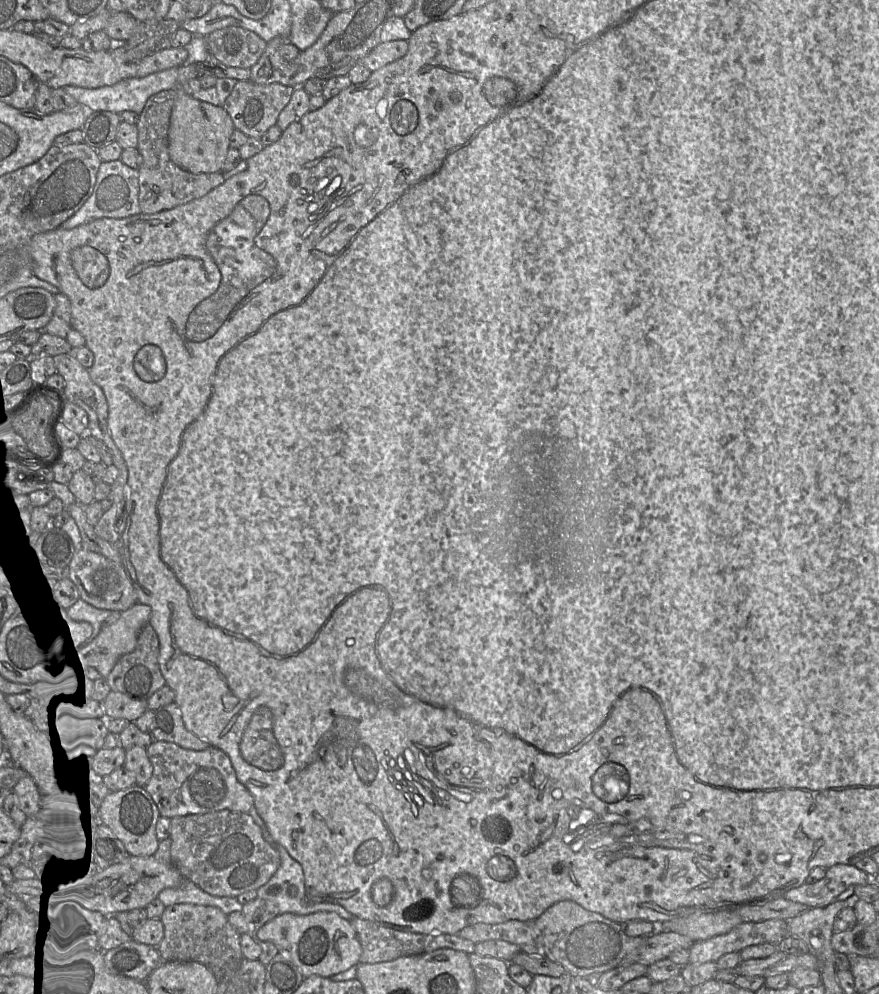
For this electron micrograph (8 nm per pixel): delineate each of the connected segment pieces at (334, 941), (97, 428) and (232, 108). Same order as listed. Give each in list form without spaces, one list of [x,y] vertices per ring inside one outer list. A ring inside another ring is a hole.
[[[314,912],[304,915],[283,913],[257,931],[261,941],[273,943],[284,957],[292,961],[303,977],[318,975],[330,978],[359,963],[361,944],[350,922],[334,912]]]
[[[60,354],[54,356],[54,362],[57,372],[65,380],[65,387],[63,389],[67,402],[70,401],[78,405],[85,410],[88,415],[88,428],[86,434],[92,435],[101,440],[112,455],[113,465],[115,465],[118,470],[126,470],[127,465],[125,460],[112,439],[108,429],[108,403],[102,388],[92,381],[88,369],[81,365],[78,360],[76,360],[74,357],[71,357],[69,354]]]
[[[250,80],[238,81],[222,108],[230,116],[234,128],[247,137],[260,139],[266,131],[274,126],[282,109],[291,99],[294,88],[279,83],[256,84]]]

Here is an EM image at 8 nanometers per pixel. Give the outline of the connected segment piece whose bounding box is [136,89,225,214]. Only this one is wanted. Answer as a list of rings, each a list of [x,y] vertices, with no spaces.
[[[169,89],[148,98],[138,116],[137,150],[143,158],[139,170],[139,206],[141,213],[154,214],[203,197],[225,182],[224,172],[193,174],[175,165],[168,154],[168,132],[176,90]]]

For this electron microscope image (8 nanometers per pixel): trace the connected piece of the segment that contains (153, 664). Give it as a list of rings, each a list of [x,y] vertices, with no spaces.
[[[149,623],[141,629],[135,649],[118,659],[106,681],[111,690],[136,700],[148,700],[154,692],[166,685],[159,665],[159,638]]]

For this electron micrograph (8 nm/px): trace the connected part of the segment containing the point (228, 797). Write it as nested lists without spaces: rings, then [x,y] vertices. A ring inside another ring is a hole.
[[[153,741],[147,747],[152,763],[152,776],[145,785],[146,792],[163,817],[206,814],[221,810],[248,813],[254,806],[249,790],[239,782],[229,756],[219,748],[195,751],[166,741]]]

